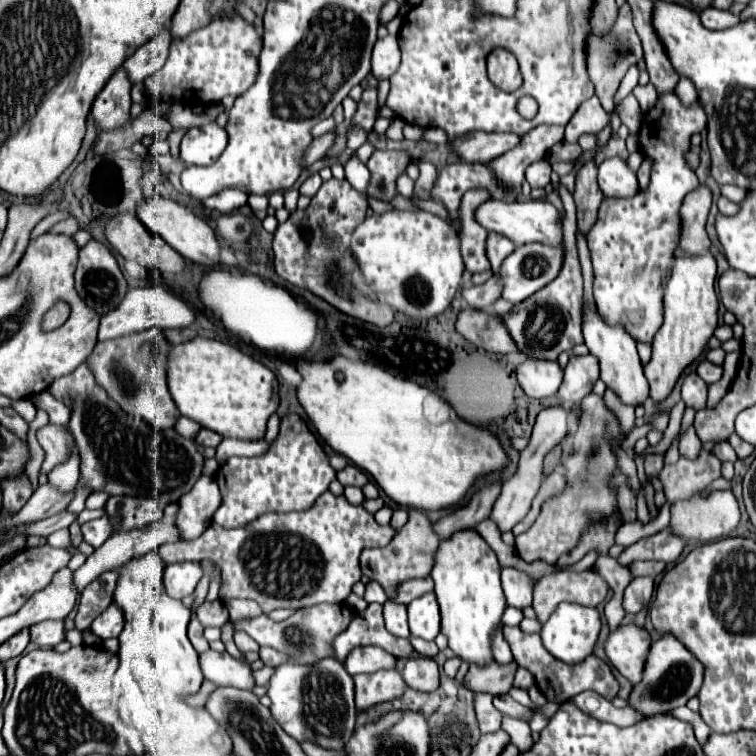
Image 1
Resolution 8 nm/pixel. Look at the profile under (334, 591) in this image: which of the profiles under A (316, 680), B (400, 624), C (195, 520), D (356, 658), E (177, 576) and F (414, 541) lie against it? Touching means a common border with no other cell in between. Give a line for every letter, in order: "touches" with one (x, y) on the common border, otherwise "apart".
A: apart
B: apart
C: touches (199, 535)
D: apart
E: touches (183, 561)
F: touches (373, 548)

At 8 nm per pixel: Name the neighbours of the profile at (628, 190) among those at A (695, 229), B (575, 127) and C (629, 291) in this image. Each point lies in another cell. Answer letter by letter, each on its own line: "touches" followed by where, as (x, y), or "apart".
A: apart
B: apart
C: touches (622, 197)

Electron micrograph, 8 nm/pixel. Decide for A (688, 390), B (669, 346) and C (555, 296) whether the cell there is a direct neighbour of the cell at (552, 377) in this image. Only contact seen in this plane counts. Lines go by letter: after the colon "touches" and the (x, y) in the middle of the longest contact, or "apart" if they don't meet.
A: apart
B: apart
C: touches (540, 357)

